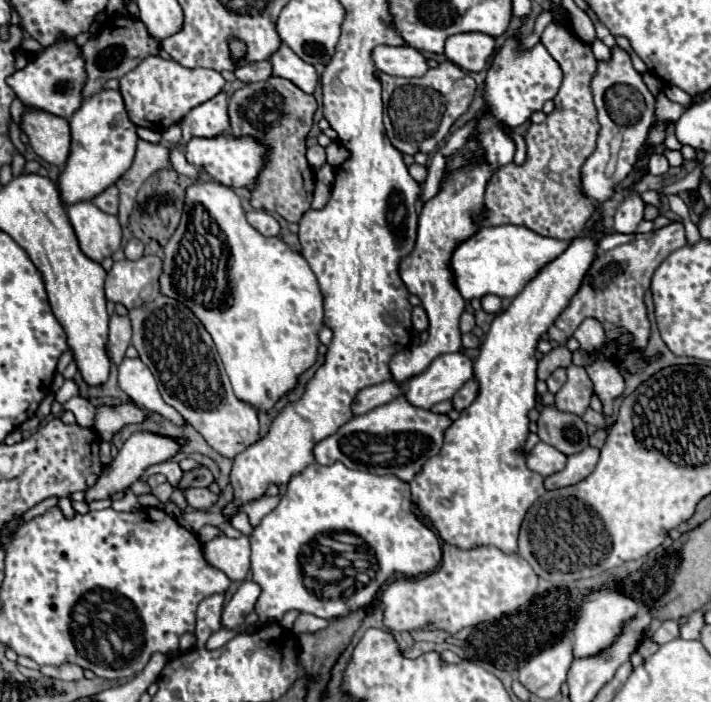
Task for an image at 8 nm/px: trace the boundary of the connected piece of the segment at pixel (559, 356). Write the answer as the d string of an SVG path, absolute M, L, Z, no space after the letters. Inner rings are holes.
M557 346L549 354L545 354L543 360L539 360L537 376L541 380L547 380L551 372L555 372L557 368L567 368L569 364L571 364L571 352L565 346Z

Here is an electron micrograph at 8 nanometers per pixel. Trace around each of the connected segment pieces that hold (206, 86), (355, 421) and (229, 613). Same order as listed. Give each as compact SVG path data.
M147 56L143 62L139 62L137 68L127 72L119 82L121 82L119 92L125 100L129 120L135 126L151 128L155 132L165 132L169 126L181 122L189 110L215 98L225 86L223 76L215 70L181 68L181 64L165 60L161 56Z
M405 394L397 396L389 404L377 406L375 410L351 418L333 436L321 440L313 454L319 464L341 462L347 468L363 470L377 476L397 476L403 482L411 482L425 466L425 462L441 452L445 430L451 426L447 414L437 414L425 408L413 406Z
M243 582L237 590L237 594L227 602L227 606L223 608L223 616L221 622L225 628L235 630L243 624L245 616L251 614L255 610L255 602L261 596L261 586L255 582Z

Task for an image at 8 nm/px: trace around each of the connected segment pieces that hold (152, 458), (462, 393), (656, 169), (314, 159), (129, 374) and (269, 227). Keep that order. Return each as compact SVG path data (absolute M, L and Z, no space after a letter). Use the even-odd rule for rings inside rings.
M135 432L123 444L123 448L119 450L117 458L109 466L105 466L105 472L97 478L95 486L91 486L91 488L85 490L85 502L89 504L93 500L105 500L105 498L111 498L117 492L123 492L125 488L129 488L133 482L139 480L139 476L145 472L147 466L165 462L165 460L173 458L177 452L179 452L179 444L175 440L161 438L161 436L155 436L155 434L149 434L149 432Z
M469 380L469 382L453 396L455 410L465 410L465 408L469 408L469 406L475 402L477 394L479 394L479 384L477 384L477 380Z
M653 154L651 158L649 158L649 172L653 174L653 176L661 176L661 174L665 174L669 170L669 162L667 162L667 158L663 156L663 154Z
M311 146L307 148L307 162L309 166L317 172L325 164L325 150L321 146Z
M125 358L119 364L119 386L139 408L157 412L178 426L184 425L185 420L180 413L173 406L165 404L155 376L139 358Z
M251 210L251 212L247 212L247 222L257 232L261 232L263 236L277 236L279 234L277 220L269 212L265 212L265 210Z

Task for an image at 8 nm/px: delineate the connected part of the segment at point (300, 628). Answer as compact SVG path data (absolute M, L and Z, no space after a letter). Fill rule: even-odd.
M299 614L295 624L293 624L293 632L301 634L301 632L317 632L321 628L325 628L329 622L323 618L315 618L313 614Z

